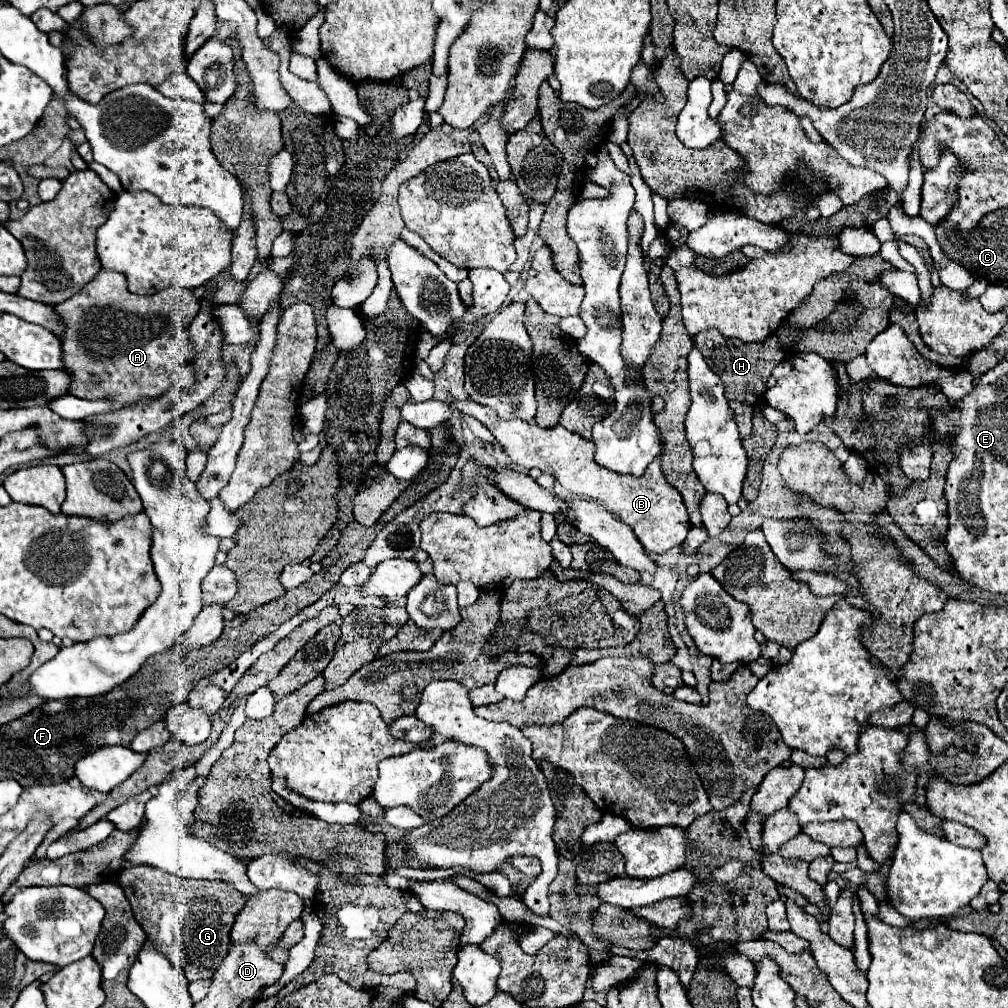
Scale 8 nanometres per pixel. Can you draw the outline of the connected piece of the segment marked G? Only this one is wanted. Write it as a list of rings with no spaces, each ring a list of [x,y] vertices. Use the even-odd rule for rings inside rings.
[[[134,866],[122,870],[118,874],[118,884],[130,900],[134,916],[146,936],[174,966],[184,970],[188,982],[212,978],[226,956],[230,928],[246,898],[230,884],[214,880],[188,880],[154,866]]]

